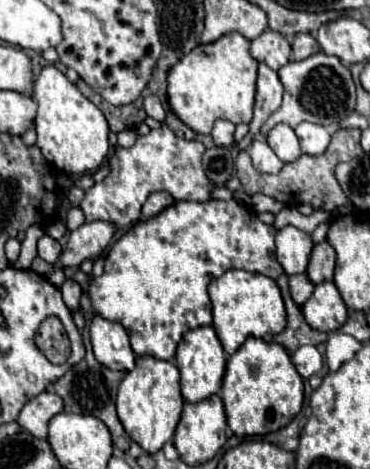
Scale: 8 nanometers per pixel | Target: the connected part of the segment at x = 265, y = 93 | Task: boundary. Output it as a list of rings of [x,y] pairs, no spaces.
[[[259,63],[255,111],[249,129],[251,135],[257,135],[259,127],[267,121],[267,117],[281,107],[281,97],[283,97],[283,85],[279,81],[279,75],[273,69],[269,69],[265,63]]]

